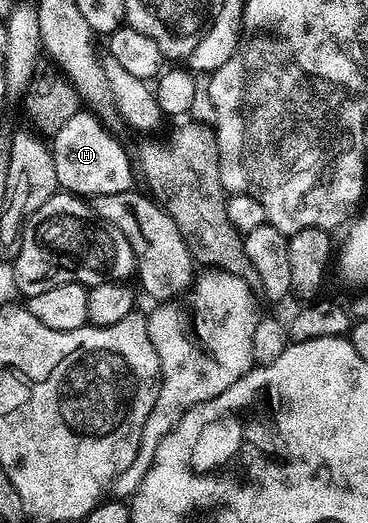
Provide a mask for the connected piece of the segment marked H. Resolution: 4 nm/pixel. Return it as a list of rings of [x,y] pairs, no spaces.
[[[90,112],[75,114],[61,127],[61,132],[57,132],[53,136],[53,141],[50,143],[53,168],[57,168],[57,180],[60,187],[66,193],[90,196],[92,199],[97,196],[113,196],[117,192],[132,189],[134,182],[131,181],[134,180],[135,174],[131,171],[131,158],[119,141],[120,139],[112,134],[94,114]]]

